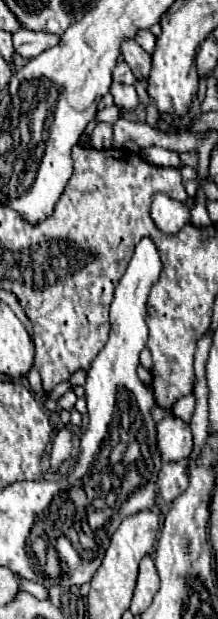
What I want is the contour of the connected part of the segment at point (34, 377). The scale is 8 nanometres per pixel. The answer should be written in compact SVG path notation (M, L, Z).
M34 367L30 370L30 373L28 373L27 379L30 381L30 389L32 389L36 395L46 397L46 399L50 397L48 393L44 393L44 389L42 389L42 379L40 379L40 374Z

